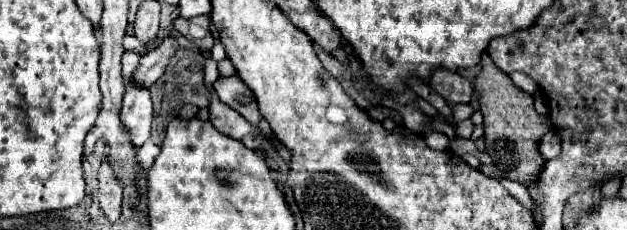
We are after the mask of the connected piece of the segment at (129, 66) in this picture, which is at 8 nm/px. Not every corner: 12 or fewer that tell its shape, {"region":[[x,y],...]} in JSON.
{"region":[[137,53],[123,55],[123,79],[133,77],[139,65]]}

